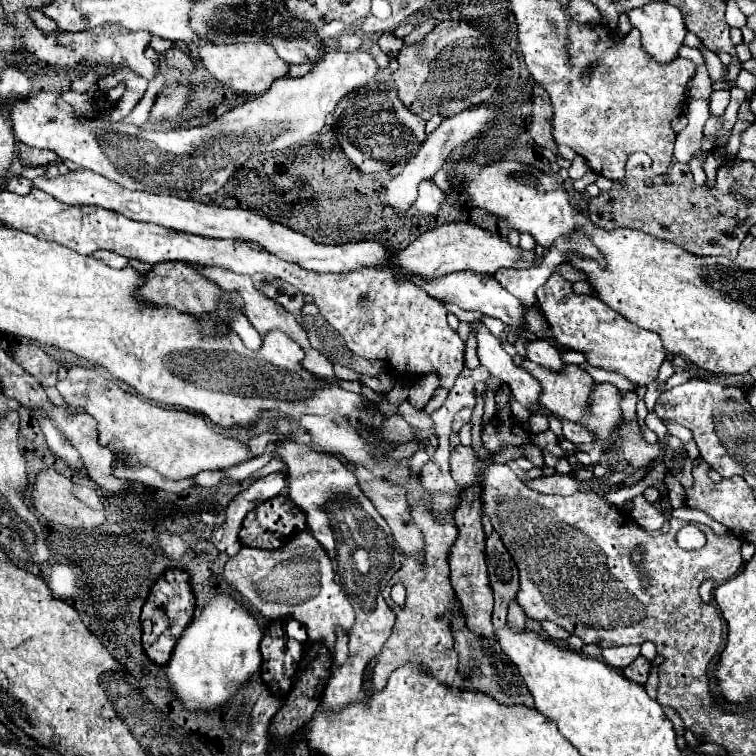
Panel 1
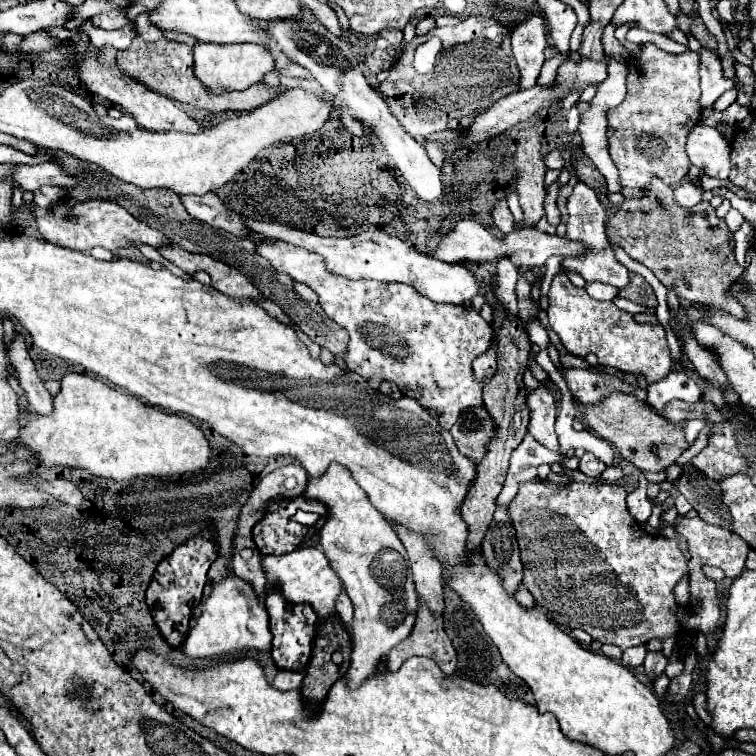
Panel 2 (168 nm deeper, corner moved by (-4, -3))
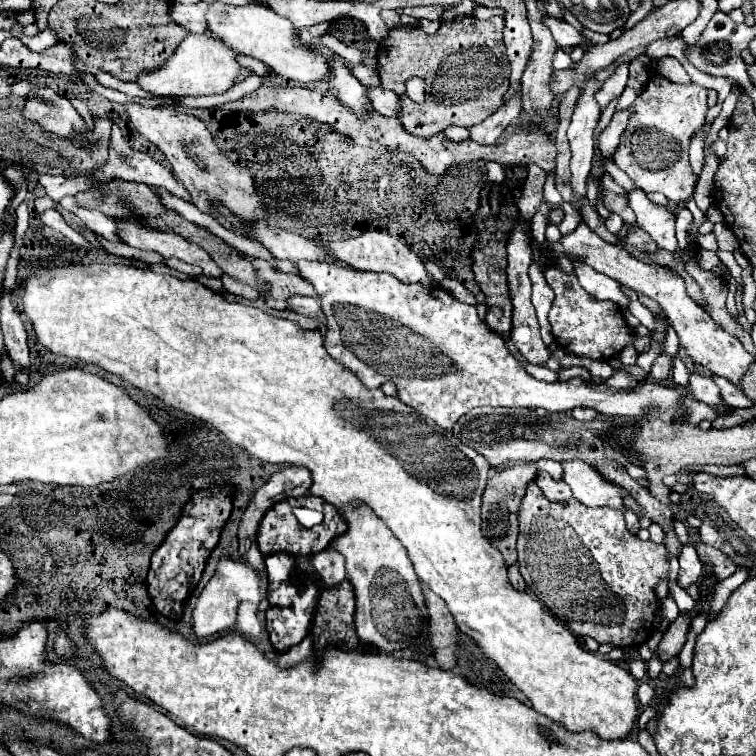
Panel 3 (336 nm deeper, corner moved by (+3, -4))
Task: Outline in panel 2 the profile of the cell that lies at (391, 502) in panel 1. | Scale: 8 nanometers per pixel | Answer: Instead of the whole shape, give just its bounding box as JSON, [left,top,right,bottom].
[396,526,444,616]

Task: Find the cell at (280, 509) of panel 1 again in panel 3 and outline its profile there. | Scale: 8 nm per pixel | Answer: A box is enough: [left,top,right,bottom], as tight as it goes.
[257,495,345,555]

